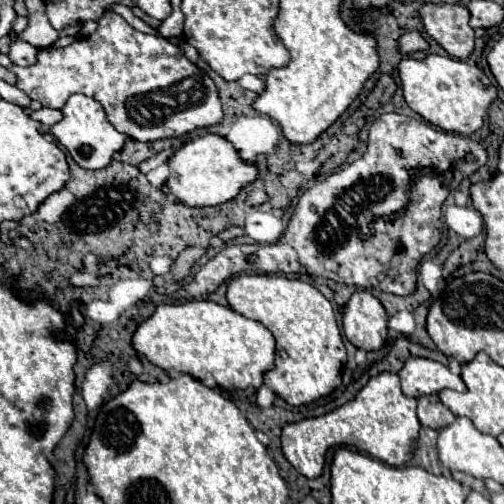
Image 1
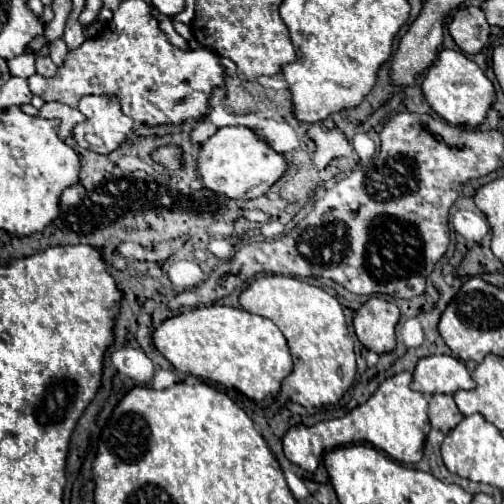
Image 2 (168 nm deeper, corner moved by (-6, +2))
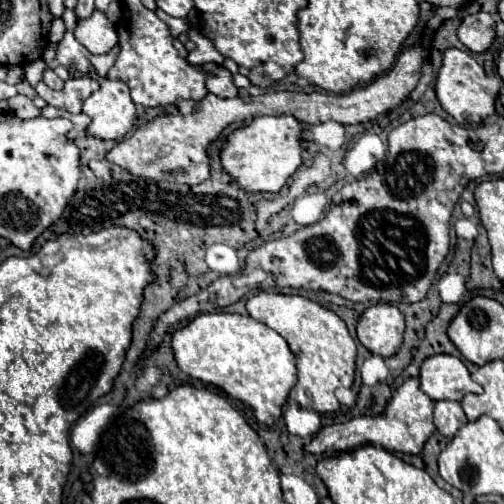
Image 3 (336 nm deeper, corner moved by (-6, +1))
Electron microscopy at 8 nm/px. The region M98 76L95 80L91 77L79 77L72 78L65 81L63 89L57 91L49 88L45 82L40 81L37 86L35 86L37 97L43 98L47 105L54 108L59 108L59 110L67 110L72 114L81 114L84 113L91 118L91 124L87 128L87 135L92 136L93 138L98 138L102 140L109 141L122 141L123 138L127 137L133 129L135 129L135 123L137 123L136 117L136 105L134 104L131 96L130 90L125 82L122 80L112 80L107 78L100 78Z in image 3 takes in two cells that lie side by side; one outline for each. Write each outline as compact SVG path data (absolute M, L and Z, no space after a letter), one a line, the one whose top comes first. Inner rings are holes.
M87 76L70 77L69 80L65 81L63 89L59 91L52 90L43 81L40 81L35 89L37 97L43 98L47 105L59 108L59 110L67 110L72 114L81 114L84 101L93 92L99 90L99 84L96 79Z
M100 78L99 90L84 101L81 113L91 118L87 135L109 141L122 141L137 123L136 105L122 80Z

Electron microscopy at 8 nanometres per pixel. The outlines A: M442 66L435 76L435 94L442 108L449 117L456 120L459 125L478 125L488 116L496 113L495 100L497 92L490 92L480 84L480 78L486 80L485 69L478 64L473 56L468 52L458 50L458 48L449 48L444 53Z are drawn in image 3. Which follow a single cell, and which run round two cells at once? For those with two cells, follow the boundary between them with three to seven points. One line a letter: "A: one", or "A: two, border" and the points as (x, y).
A: one

